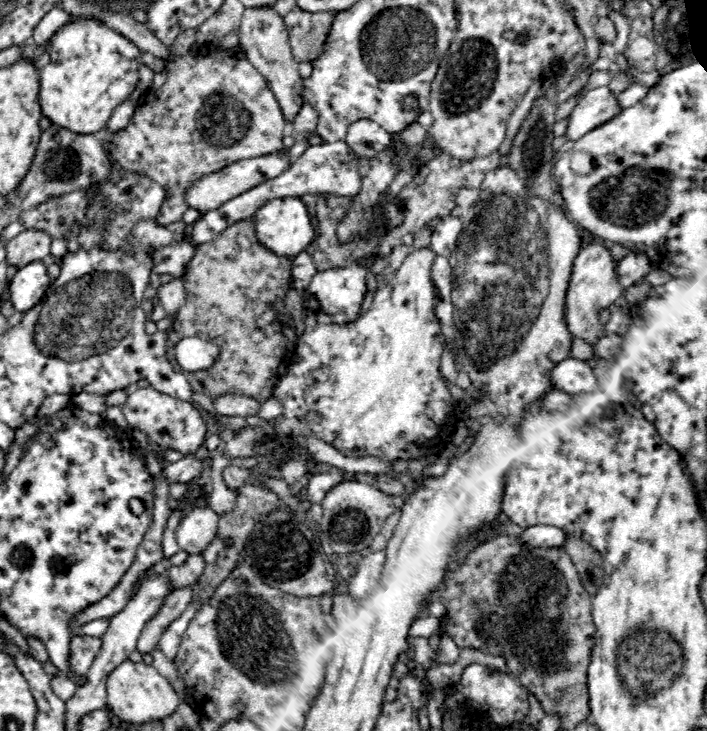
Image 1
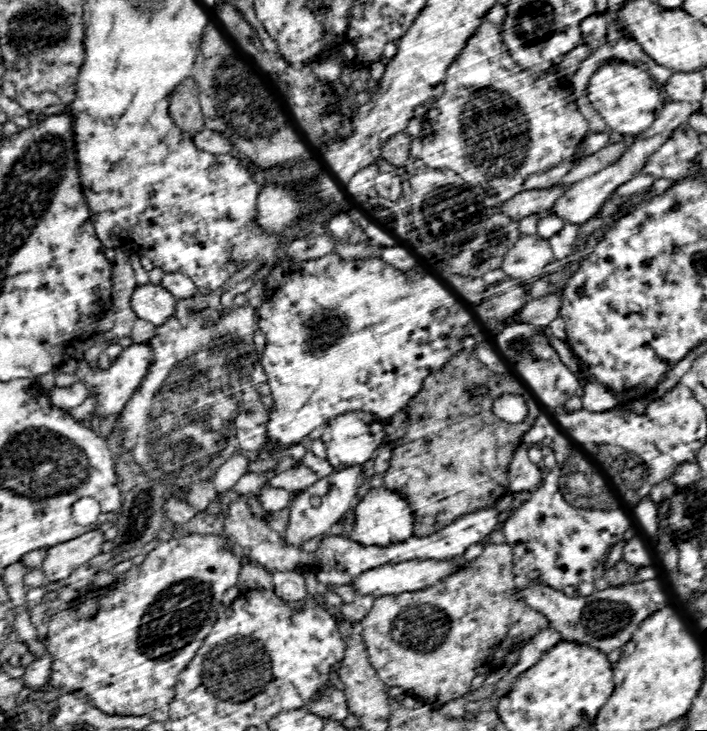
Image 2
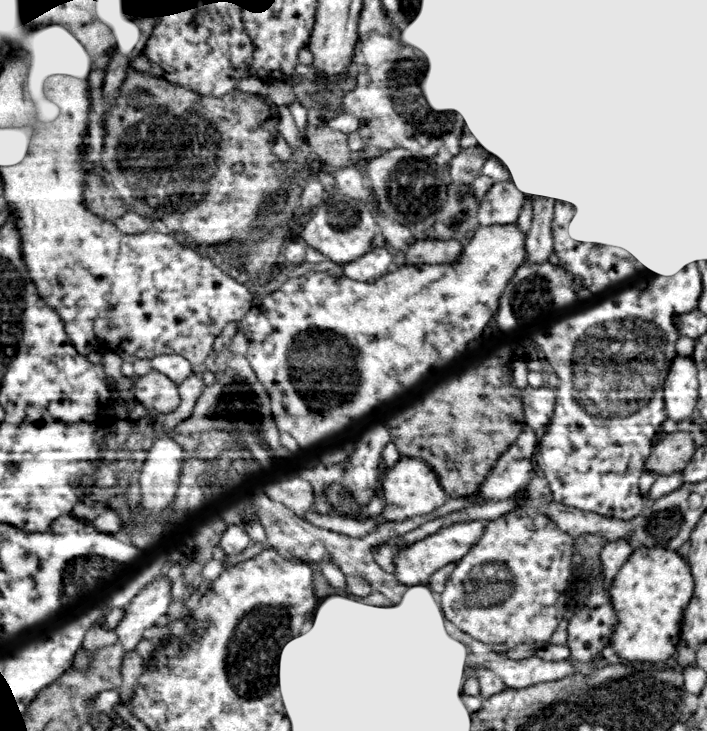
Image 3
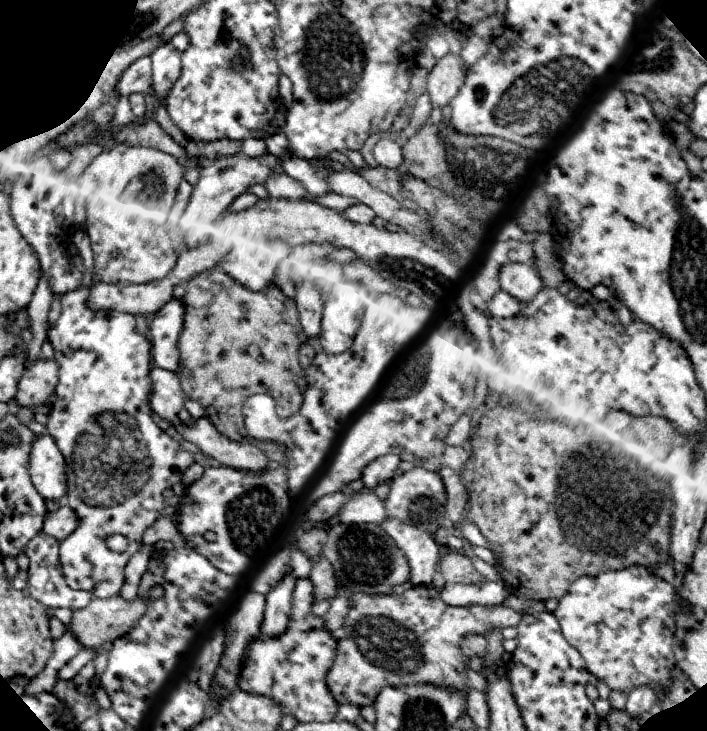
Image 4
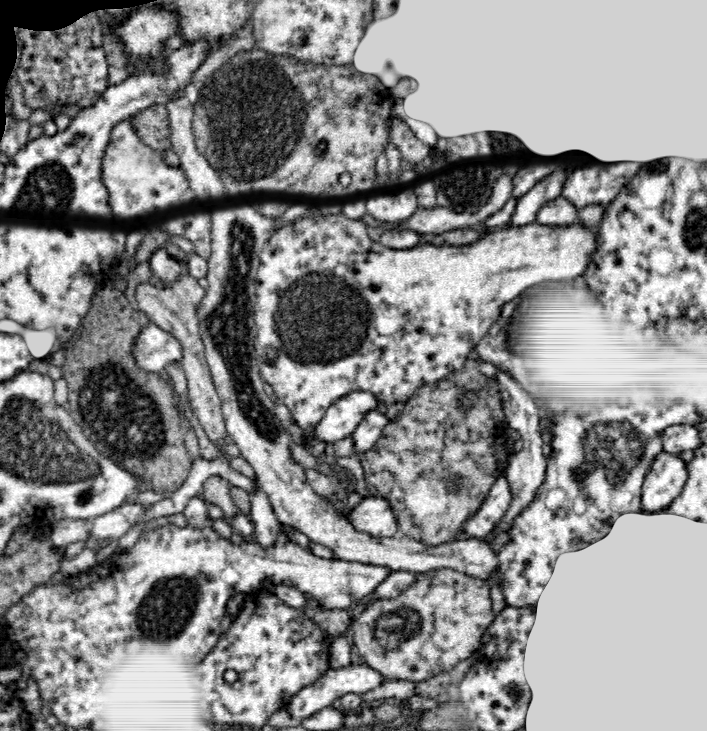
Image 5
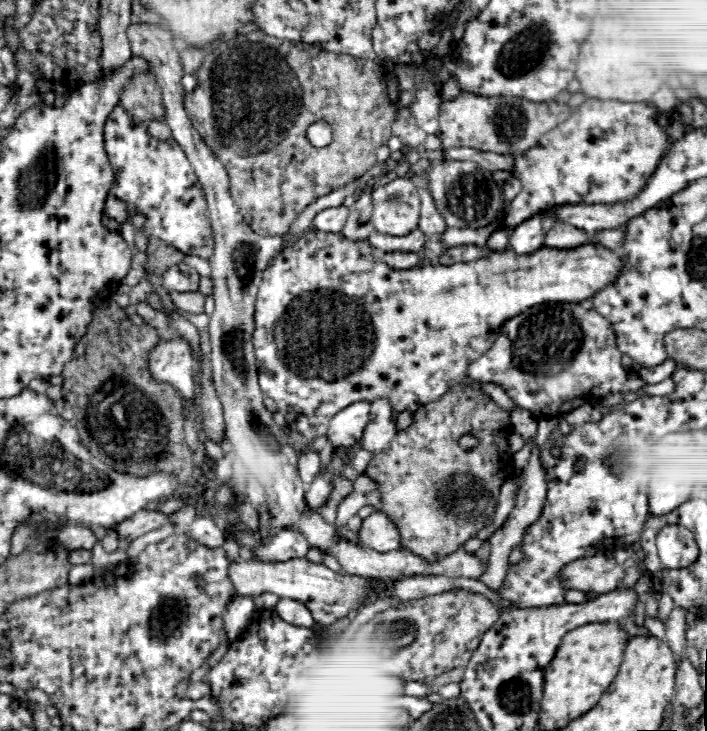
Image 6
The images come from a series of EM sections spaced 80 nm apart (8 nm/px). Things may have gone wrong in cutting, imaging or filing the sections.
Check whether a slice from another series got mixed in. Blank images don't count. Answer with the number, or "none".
none

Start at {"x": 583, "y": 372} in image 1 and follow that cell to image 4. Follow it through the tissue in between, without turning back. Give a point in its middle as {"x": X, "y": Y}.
{"x": 520, "y": 280}

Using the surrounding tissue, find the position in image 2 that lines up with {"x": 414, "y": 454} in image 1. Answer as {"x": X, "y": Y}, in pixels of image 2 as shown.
{"x": 315, "y": 264}

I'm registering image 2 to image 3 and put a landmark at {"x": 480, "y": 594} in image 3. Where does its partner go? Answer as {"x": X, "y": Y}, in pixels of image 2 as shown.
{"x": 403, "y": 631}

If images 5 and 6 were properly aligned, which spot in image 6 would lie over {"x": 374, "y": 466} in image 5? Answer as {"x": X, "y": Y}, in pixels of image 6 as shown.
{"x": 376, "y": 479}

